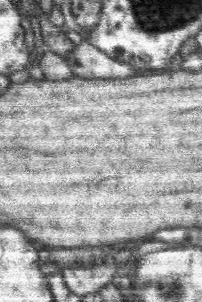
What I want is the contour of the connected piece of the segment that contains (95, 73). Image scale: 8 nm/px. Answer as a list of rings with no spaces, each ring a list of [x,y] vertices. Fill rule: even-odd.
[[[82,41],[64,58],[75,77],[85,79],[126,79],[135,77],[136,68],[115,60],[89,42]]]

